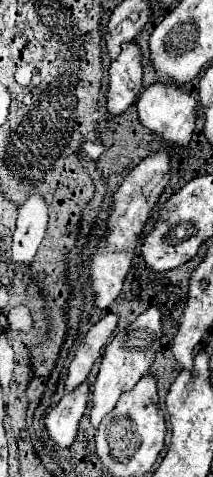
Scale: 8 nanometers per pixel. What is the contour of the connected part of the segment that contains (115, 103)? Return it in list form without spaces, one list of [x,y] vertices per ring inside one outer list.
[[[129,41],[121,45],[119,57],[109,67],[109,89],[107,89],[107,111],[109,115],[121,115],[127,111],[137,95],[141,93],[143,67],[137,43]]]

